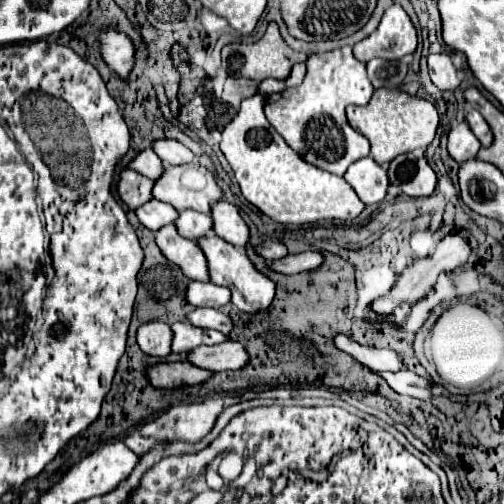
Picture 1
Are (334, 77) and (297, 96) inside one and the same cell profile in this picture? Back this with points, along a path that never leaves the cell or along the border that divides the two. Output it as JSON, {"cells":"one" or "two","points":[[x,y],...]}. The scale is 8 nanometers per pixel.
{"cells":"one","points":[[332,86]]}

